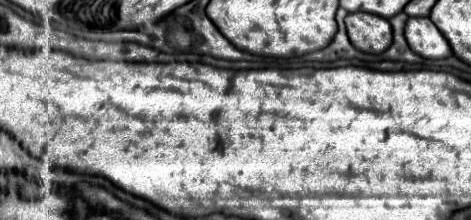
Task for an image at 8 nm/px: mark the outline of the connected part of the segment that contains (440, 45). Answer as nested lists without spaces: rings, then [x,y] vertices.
[[[408,18],[404,36],[408,40],[408,46],[412,46],[412,52],[422,58],[438,60],[452,54],[448,40],[440,34],[430,18]]]

